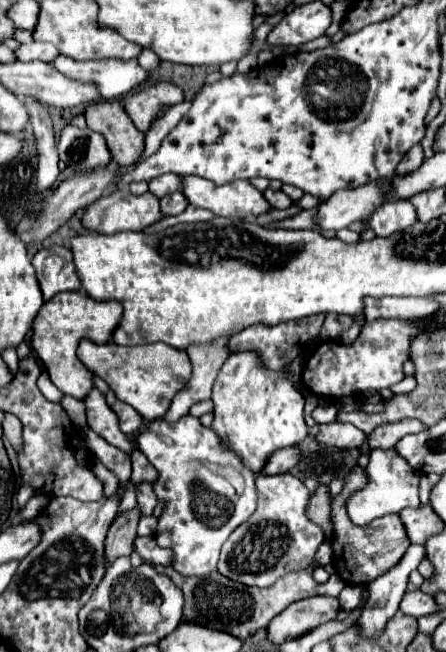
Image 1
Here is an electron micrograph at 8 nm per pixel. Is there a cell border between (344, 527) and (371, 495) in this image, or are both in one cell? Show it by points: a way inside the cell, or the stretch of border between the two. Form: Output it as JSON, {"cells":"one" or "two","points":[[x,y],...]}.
{"cells":"two","points":[[367,476],[366,487],[357,491],[347,503],[347,513],[351,521],[355,525],[366,525],[388,514],[400,514]]}

